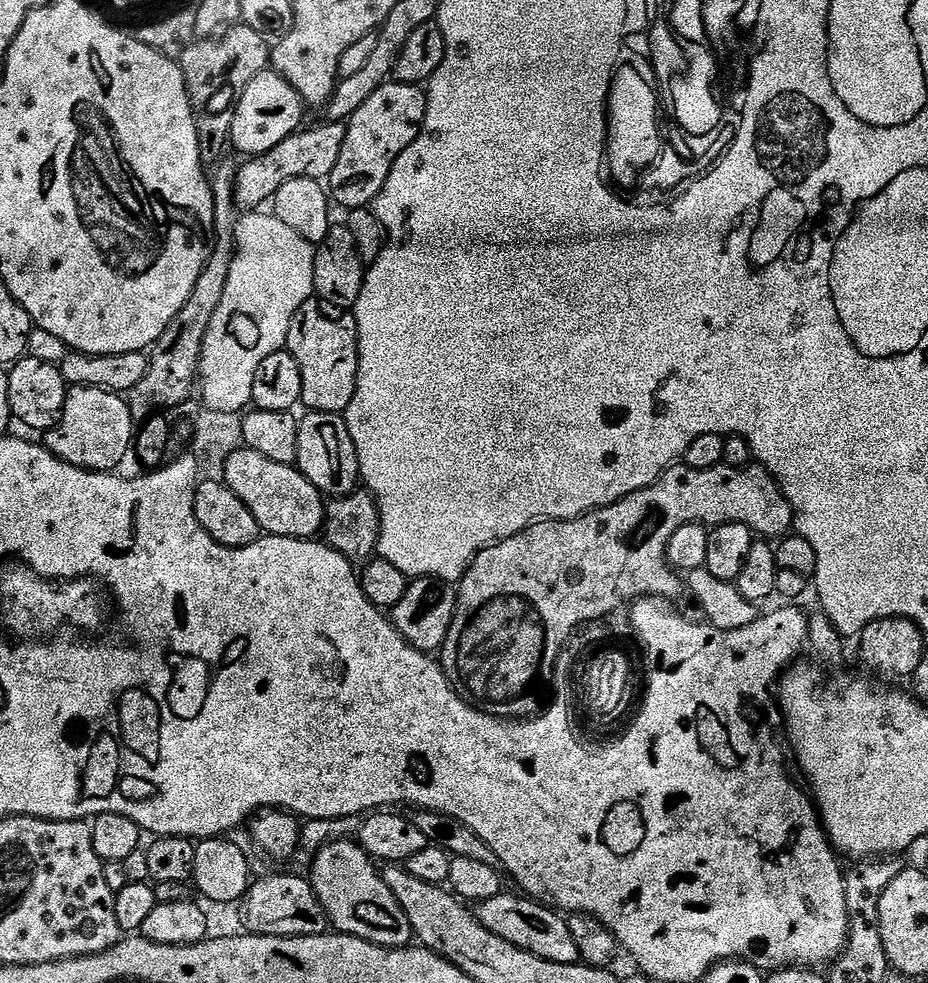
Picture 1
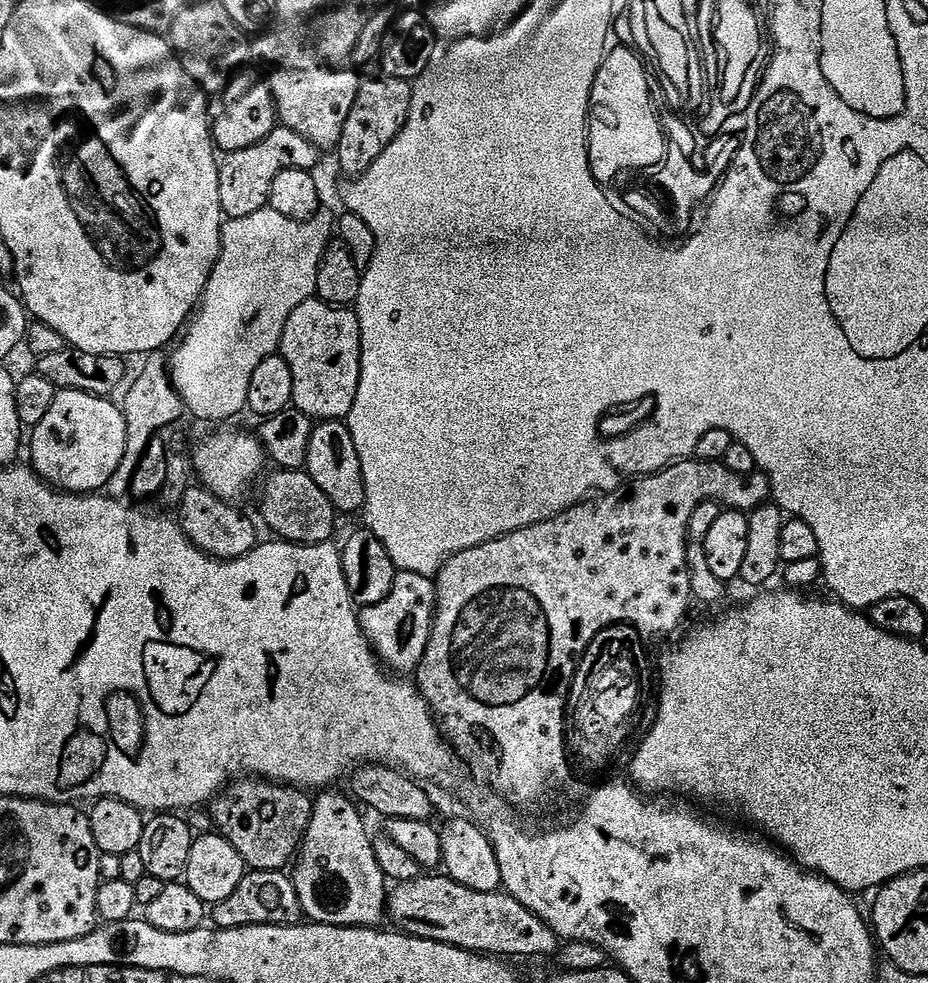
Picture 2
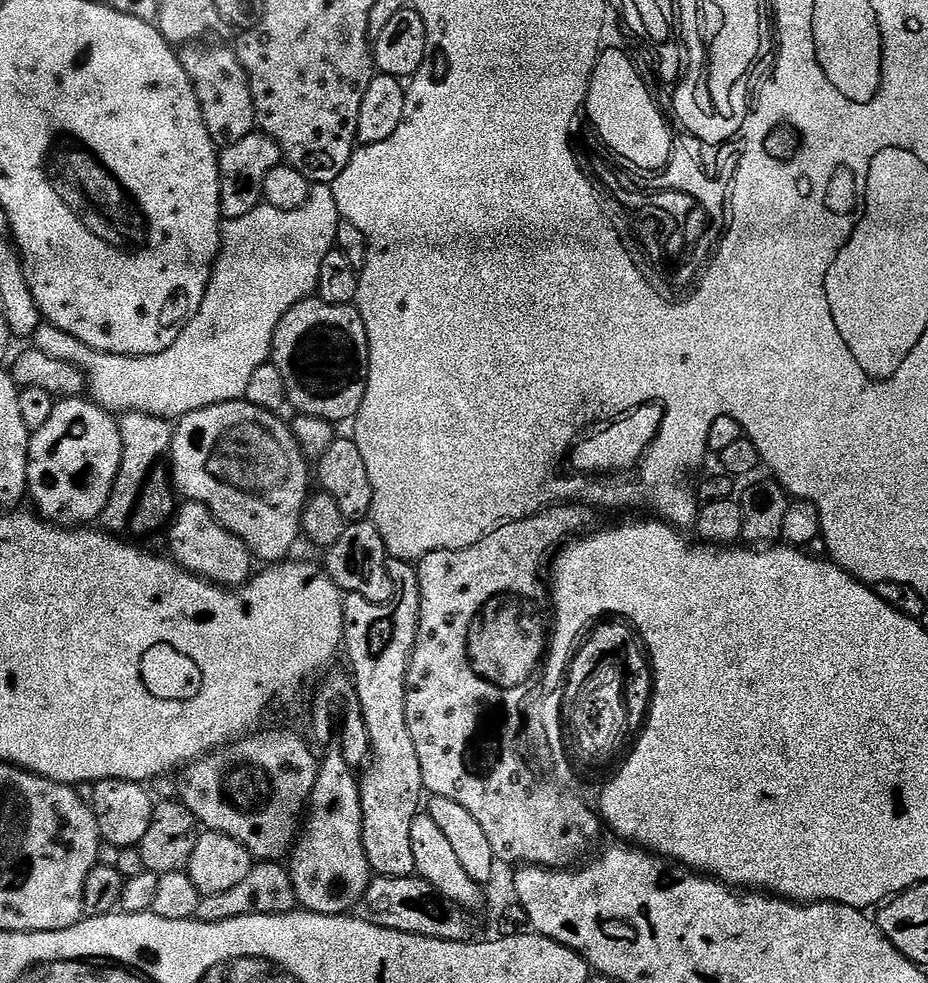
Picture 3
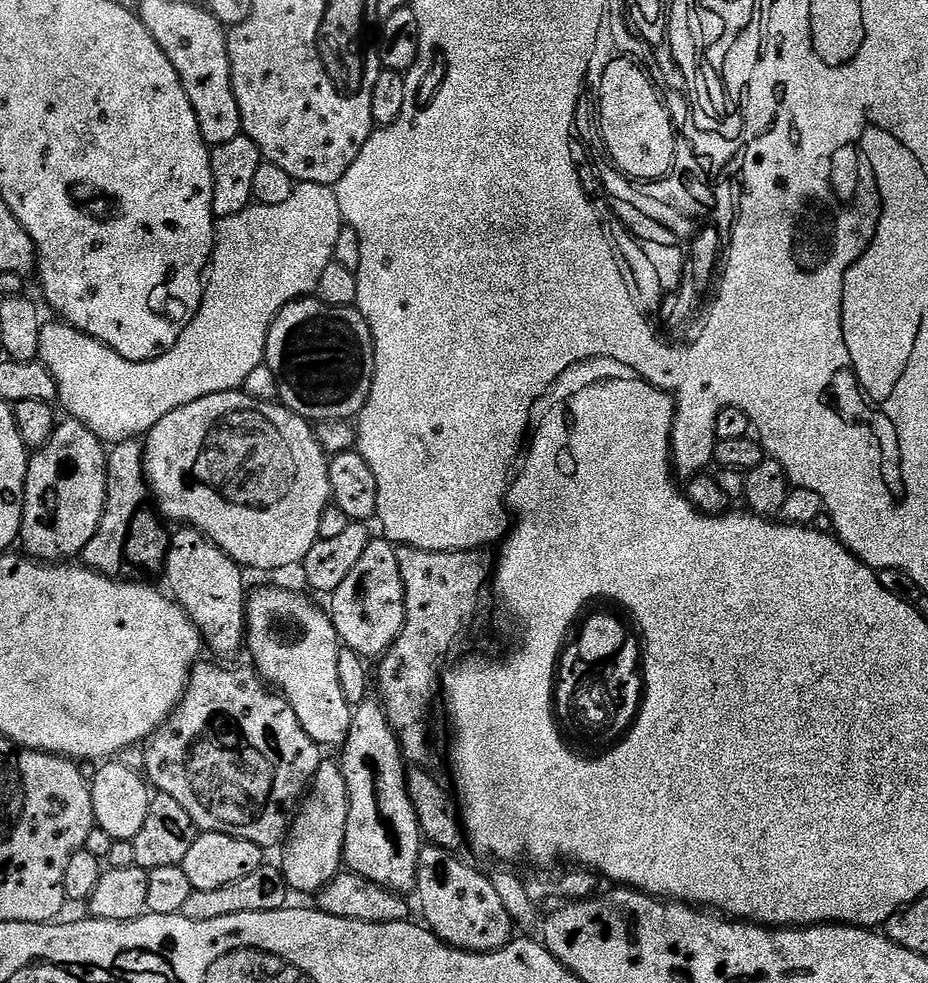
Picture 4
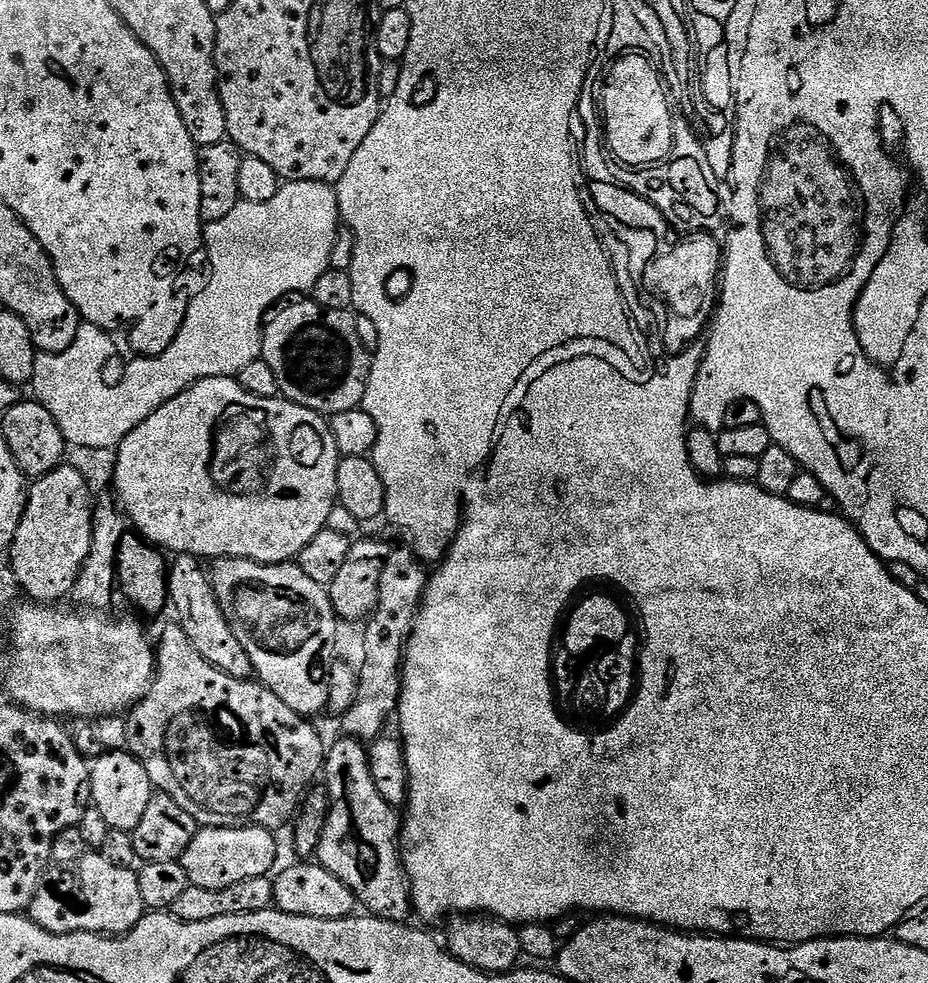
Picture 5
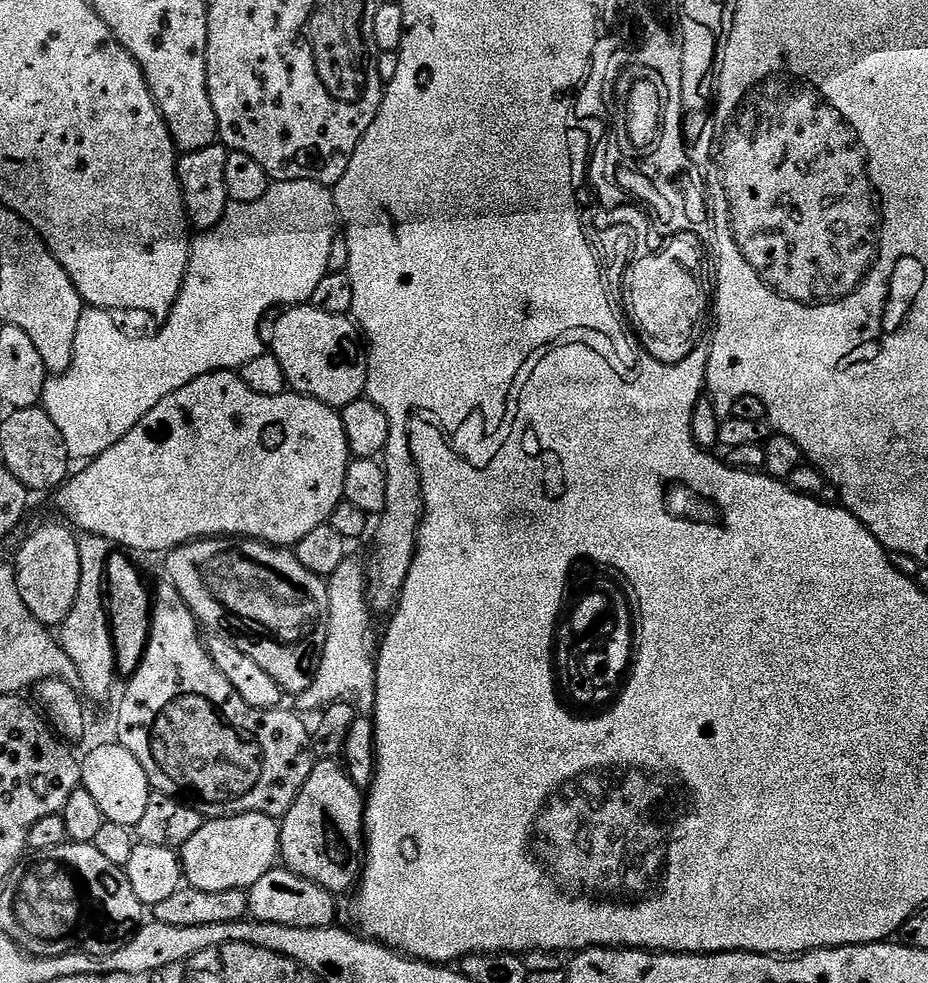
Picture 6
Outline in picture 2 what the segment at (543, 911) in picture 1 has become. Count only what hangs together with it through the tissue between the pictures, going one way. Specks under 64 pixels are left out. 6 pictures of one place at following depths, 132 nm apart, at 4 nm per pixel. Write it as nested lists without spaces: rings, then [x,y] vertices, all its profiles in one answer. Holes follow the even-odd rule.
[[[421,874],[416,880],[396,884],[389,891],[386,912],[390,920],[396,923],[393,925],[408,936],[433,940],[439,944],[449,944],[481,956],[512,958],[508,956],[553,955],[552,957],[555,957],[562,944],[560,937],[554,934],[554,930],[550,930],[550,926],[546,926],[546,922],[542,922],[542,918],[538,918],[538,914],[526,910],[526,906],[522,906],[522,902],[518,902],[507,892],[503,890],[495,892],[470,890],[470,886],[462,886],[446,874]]]

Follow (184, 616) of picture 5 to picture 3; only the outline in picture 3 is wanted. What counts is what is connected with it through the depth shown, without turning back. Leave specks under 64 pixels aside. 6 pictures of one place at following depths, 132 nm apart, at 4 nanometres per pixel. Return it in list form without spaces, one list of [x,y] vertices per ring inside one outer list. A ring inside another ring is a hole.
[[[193,500],[181,503],[170,521],[167,536],[168,548],[172,551],[171,559],[185,572],[191,572],[201,580],[207,580],[209,584],[231,590],[247,584],[253,575],[252,551],[233,532],[220,525],[204,504]]]

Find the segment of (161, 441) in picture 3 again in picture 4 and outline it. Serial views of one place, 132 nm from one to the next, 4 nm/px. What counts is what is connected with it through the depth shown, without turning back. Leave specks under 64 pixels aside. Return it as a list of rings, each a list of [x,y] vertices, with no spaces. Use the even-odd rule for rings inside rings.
[[[133,438],[111,445],[108,452],[106,502],[102,510],[102,518],[98,522],[98,530],[94,530],[94,538],[90,538],[90,542],[86,542],[84,547],[83,567],[91,572],[100,572],[104,576],[113,578],[121,575],[120,567],[125,567],[126,564],[124,551],[126,550],[126,534],[130,534],[130,522],[134,522],[134,514],[138,514],[141,508],[145,507],[149,496],[148,482],[144,479],[143,443]]]

